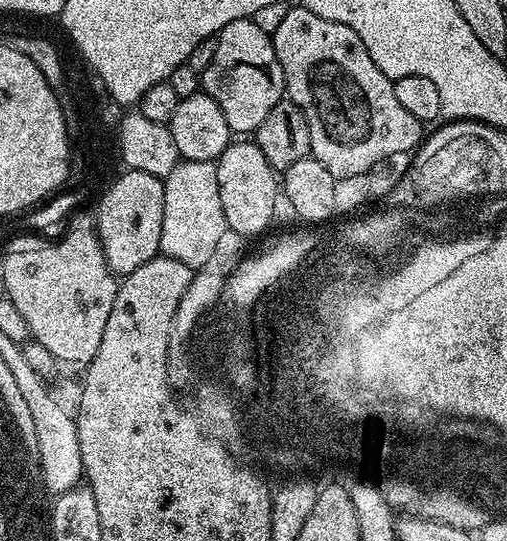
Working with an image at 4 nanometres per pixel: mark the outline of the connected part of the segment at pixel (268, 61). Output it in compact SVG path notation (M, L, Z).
M242 18L225 24L225 28L217 35L215 60L210 70L206 71L201 78L202 93L208 94L217 104L217 108L225 112L225 124L229 124L231 133L235 136L254 135L261 120L265 120L265 116L269 116L269 112L273 112L275 105L285 98L281 64L273 52L270 33L266 29L263 31L257 23L255 18Z

